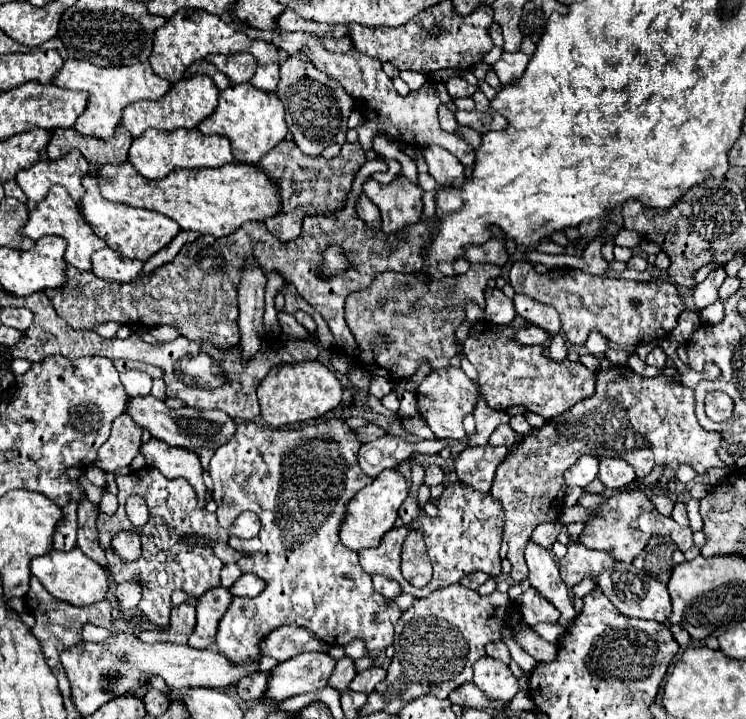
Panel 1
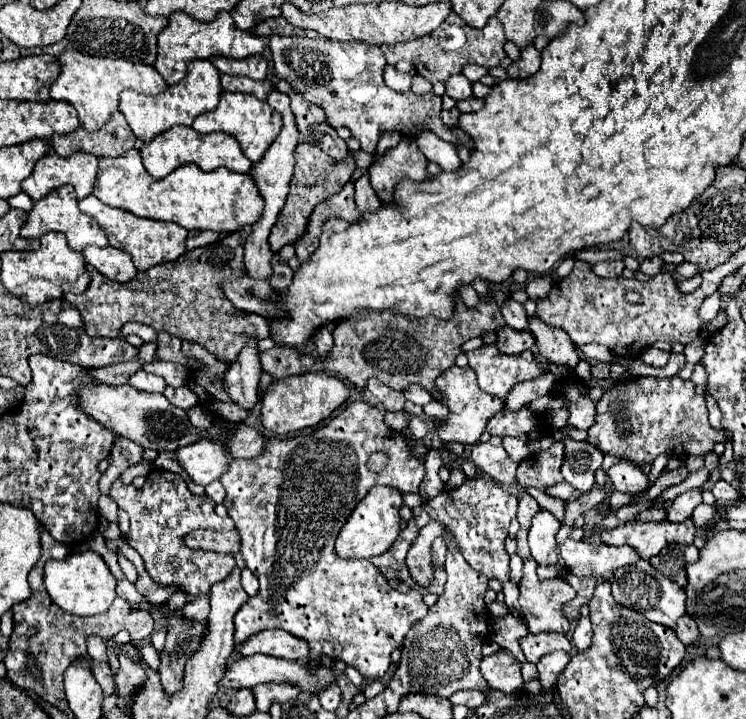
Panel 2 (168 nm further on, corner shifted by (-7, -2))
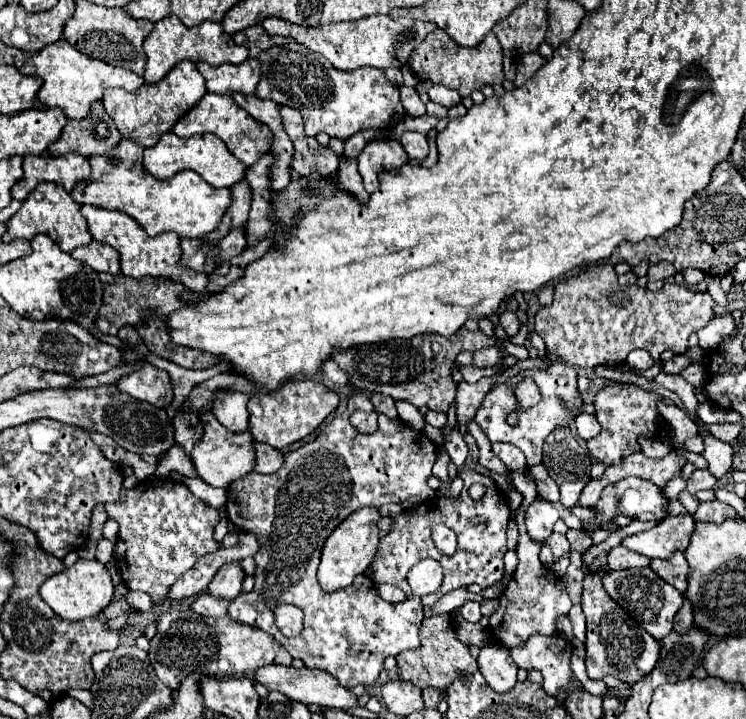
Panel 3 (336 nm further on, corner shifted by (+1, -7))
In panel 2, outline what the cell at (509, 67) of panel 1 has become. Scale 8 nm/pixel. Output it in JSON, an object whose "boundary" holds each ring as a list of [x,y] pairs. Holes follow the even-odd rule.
{"boundary":[[[527,45],[527,49],[521,51],[521,57],[507,67],[507,75],[513,79],[525,79],[537,73],[539,65],[541,65],[541,53],[533,45]]]}

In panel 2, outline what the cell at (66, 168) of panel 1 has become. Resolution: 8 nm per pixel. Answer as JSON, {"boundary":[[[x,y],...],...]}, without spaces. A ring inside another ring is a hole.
{"boundary":[[[73,153],[69,157],[45,155],[35,163],[33,173],[21,183],[21,189],[39,201],[53,189],[71,183],[77,191],[77,199],[93,193],[93,183],[97,177],[97,157],[91,153]]]}

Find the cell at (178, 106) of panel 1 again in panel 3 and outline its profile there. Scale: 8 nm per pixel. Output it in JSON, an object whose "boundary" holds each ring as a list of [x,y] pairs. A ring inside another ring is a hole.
{"boundary":[[[179,62],[163,80],[155,84],[143,84],[135,92],[125,92],[123,88],[111,88],[103,94],[105,112],[113,118],[123,138],[135,140],[143,146],[155,146],[159,138],[173,128],[173,124],[189,112],[205,96],[205,78],[199,74],[193,62]]]}

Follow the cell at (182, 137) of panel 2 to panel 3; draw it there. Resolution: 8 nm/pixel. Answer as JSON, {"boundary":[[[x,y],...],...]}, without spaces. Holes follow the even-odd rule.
{"boundary":[[[167,132],[161,136],[161,140],[155,146],[145,148],[143,164],[145,164],[147,172],[151,172],[159,180],[171,178],[181,168],[191,168],[213,188],[231,188],[233,184],[237,184],[245,176],[243,162],[239,162],[229,152],[229,148],[223,144],[223,140],[219,140],[213,134],[203,134],[203,136],[199,134],[199,136],[191,136],[191,138],[181,138],[173,132]]]}

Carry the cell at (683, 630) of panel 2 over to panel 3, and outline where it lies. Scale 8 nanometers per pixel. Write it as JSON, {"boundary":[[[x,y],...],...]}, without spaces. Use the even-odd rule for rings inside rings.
{"boundary":[[[685,598],[681,610],[679,610],[677,616],[675,616],[673,630],[685,632],[685,630],[689,630],[689,626],[693,626],[693,610],[691,610],[691,602],[687,602],[687,598]]]}

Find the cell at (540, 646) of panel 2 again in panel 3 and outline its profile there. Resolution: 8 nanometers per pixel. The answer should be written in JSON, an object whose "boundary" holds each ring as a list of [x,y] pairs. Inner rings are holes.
{"boundary":[[[531,634],[527,642],[511,650],[511,658],[523,670],[539,670],[545,678],[545,692],[557,696],[573,682],[573,672],[569,666],[571,650],[571,642],[565,640],[561,634]]]}

